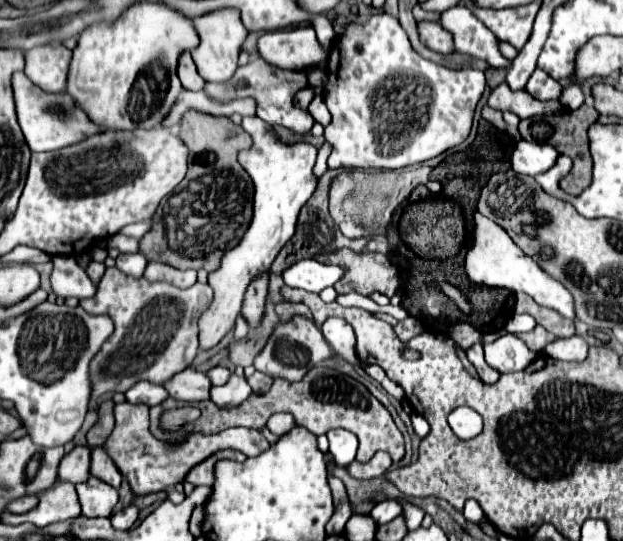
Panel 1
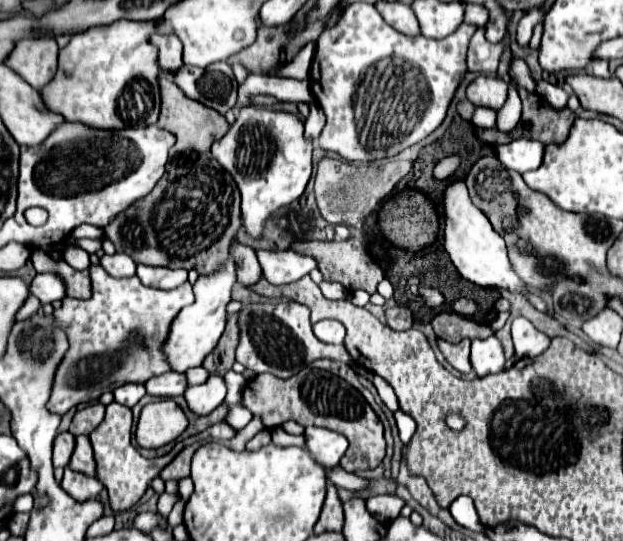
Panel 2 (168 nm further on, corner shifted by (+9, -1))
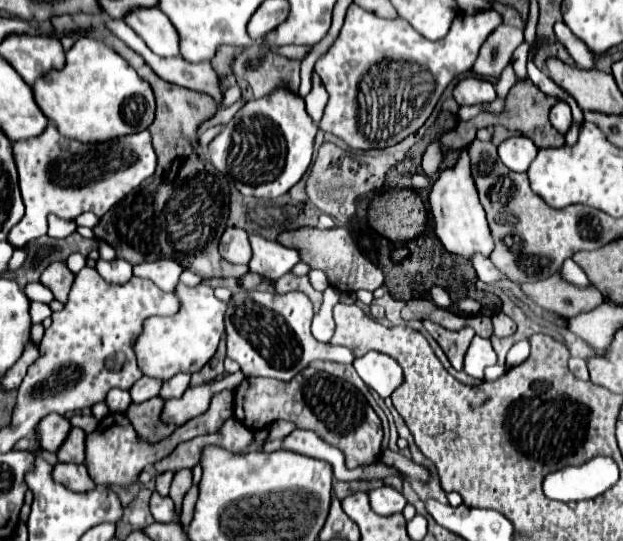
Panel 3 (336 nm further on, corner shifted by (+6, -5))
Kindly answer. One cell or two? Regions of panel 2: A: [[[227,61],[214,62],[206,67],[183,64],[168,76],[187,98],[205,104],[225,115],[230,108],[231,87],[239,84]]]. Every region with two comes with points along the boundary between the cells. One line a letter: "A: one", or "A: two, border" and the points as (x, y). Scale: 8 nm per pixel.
A: one

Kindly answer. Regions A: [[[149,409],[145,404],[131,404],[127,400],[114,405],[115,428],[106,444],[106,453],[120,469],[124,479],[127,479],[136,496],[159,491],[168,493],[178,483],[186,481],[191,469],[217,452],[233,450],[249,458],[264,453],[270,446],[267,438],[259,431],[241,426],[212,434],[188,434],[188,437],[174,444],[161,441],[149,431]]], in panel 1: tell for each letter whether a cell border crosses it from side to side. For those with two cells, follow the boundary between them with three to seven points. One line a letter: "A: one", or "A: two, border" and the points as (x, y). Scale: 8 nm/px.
A: one

